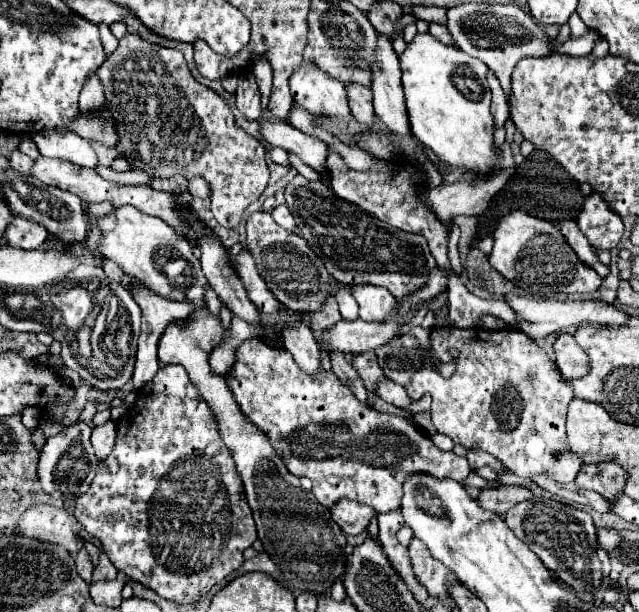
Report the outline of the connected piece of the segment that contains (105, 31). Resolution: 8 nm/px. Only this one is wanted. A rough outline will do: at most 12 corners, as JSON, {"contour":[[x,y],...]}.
{"contour":[[108,25],[100,27],[104,51],[110,55],[118,47],[118,39]]}

